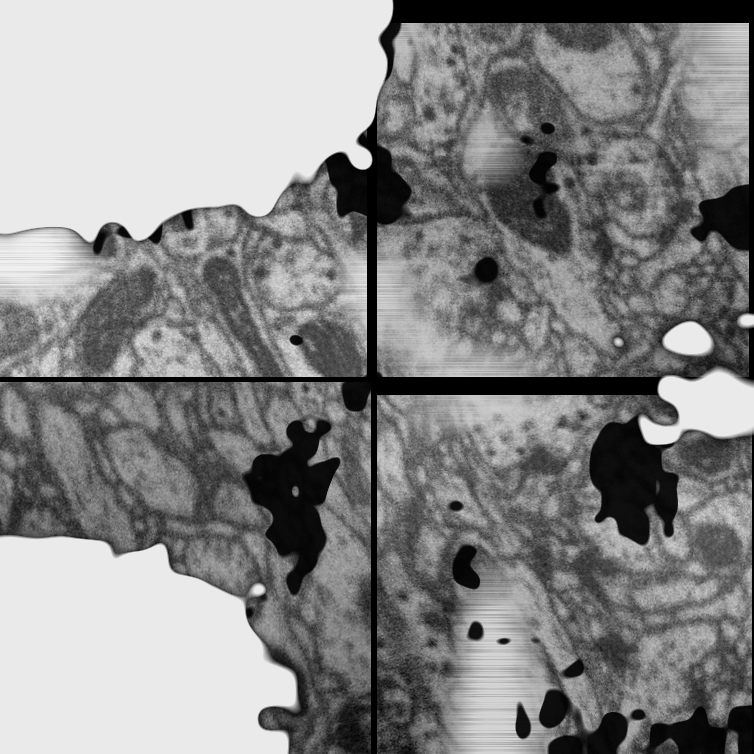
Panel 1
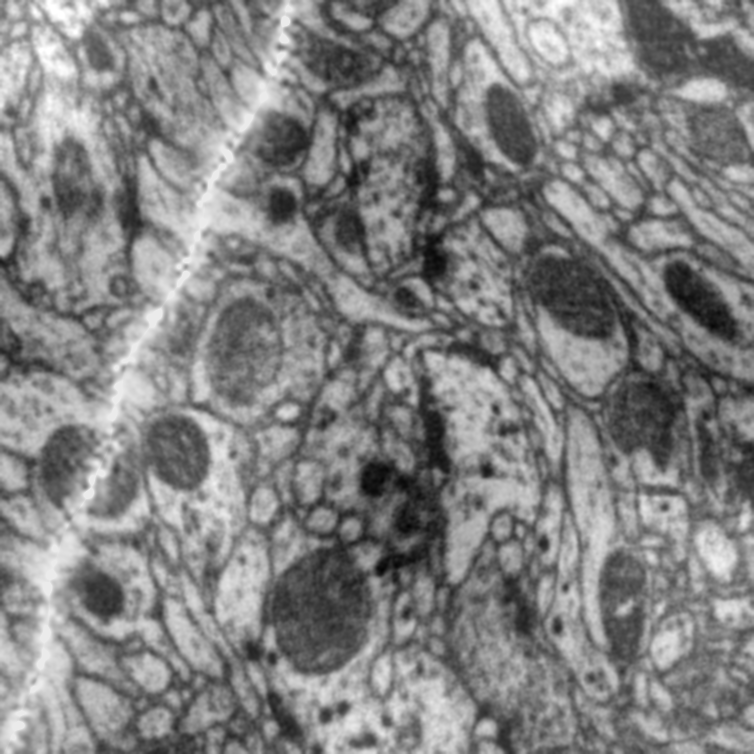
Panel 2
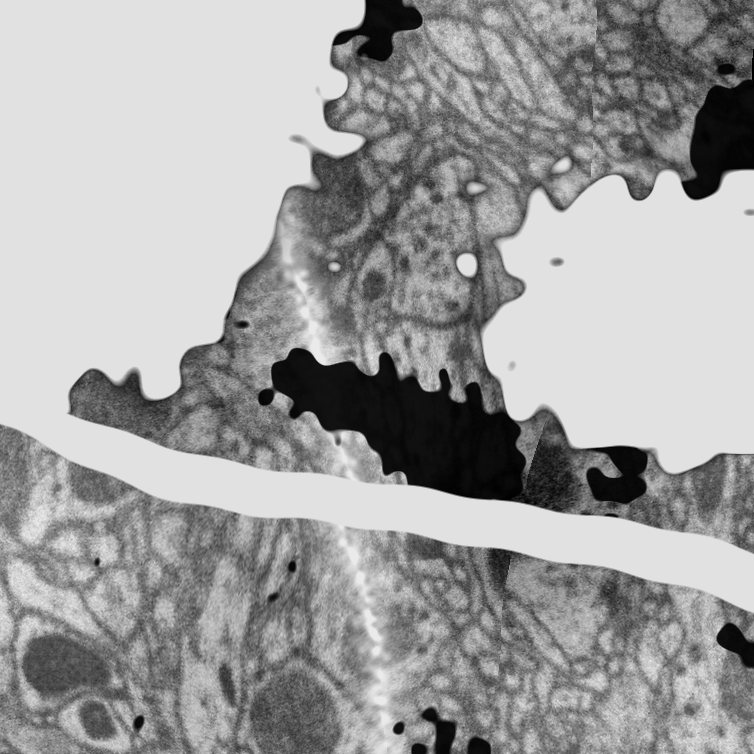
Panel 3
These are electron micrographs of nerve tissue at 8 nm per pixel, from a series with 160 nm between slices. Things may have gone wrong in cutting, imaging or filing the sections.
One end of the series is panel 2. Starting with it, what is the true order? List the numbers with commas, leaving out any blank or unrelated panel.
2, 3, 1

